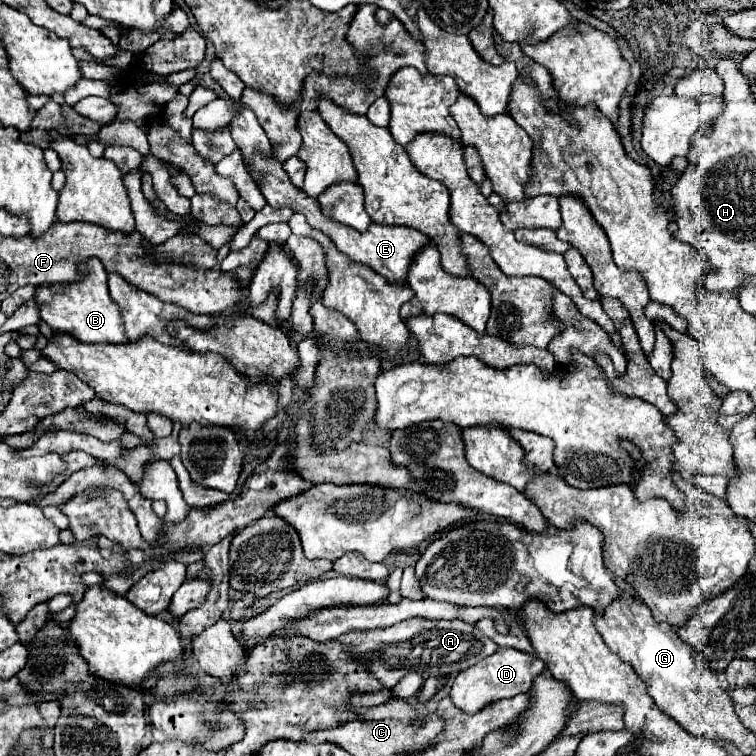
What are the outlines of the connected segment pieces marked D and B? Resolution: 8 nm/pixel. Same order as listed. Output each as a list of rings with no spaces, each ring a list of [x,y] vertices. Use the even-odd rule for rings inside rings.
[[[499,649],[495,655],[485,657],[485,661],[473,665],[471,669],[461,671],[453,681],[449,697],[453,705],[457,705],[457,709],[461,709],[467,715],[475,715],[489,703],[495,703],[499,699],[509,699],[519,693],[527,693],[533,683],[533,677],[543,673],[543,669],[545,663],[535,655],[521,653],[515,649]]]
[[[91,257],[85,263],[81,263],[79,269],[81,275],[85,277],[73,283],[55,283],[37,287],[33,299],[37,301],[41,319],[53,331],[71,333],[83,343],[127,343],[119,309],[107,291],[107,271],[103,263],[97,261],[97,257]]]

